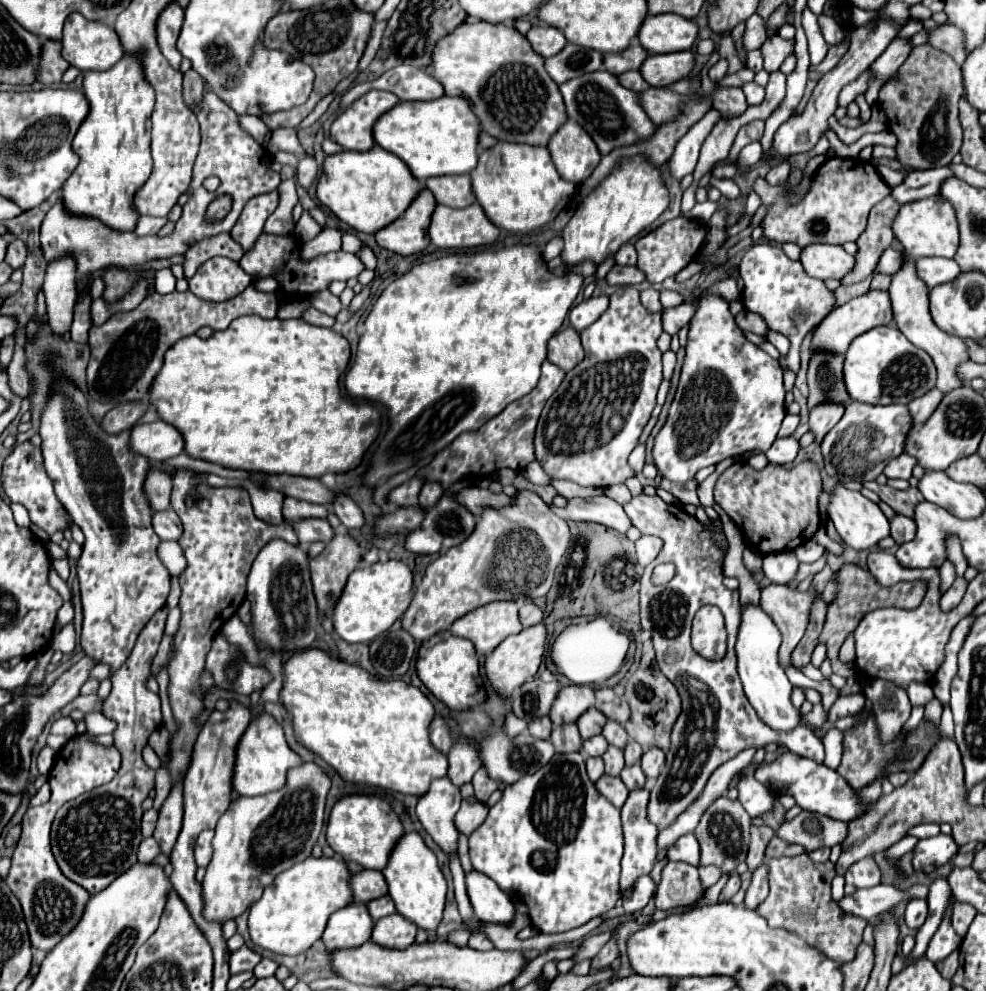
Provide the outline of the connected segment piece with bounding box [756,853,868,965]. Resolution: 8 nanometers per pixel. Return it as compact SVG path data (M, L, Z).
M808 853L796 857L770 859L770 897L756 907L756 913L762 915L770 927L786 929L810 947L824 953L834 963L842 965L854 959L856 947L862 943L862 931L868 925L866 919L858 915L844 913L838 903L830 897L830 883L834 879L834 863L814 863Z

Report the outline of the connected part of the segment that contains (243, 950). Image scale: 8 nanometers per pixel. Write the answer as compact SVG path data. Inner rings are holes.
M242 945L238 951L234 951L230 955L230 973L236 975L236 973L242 973L242 971L252 971L260 959L262 957L258 953L254 953L246 945Z

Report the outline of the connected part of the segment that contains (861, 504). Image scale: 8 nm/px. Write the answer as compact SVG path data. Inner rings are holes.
M838 485L834 489L832 503L828 505L828 515L830 515L838 535L842 537L842 541L856 551L872 549L878 545L878 541L882 541L884 537L890 535L890 523L886 519L886 515L880 511L880 507L876 503L866 499L860 491L848 491Z

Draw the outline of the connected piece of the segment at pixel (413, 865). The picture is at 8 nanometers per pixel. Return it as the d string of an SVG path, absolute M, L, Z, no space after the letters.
M410 831L396 843L388 865L382 869L386 883L390 887L390 897L396 903L396 909L402 917L410 919L418 929L436 931L442 921L444 901L446 901L446 879L438 867L436 855L424 845L422 837L416 831Z

